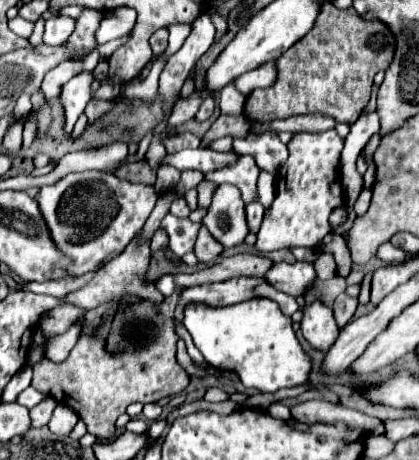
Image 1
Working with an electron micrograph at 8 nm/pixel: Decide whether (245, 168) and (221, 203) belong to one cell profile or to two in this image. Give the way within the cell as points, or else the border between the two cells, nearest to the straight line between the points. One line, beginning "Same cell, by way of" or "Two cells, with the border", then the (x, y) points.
Two cells, with the border (216, 185), (222, 183), (235, 185), (241, 191), (242, 201), (245, 204)

